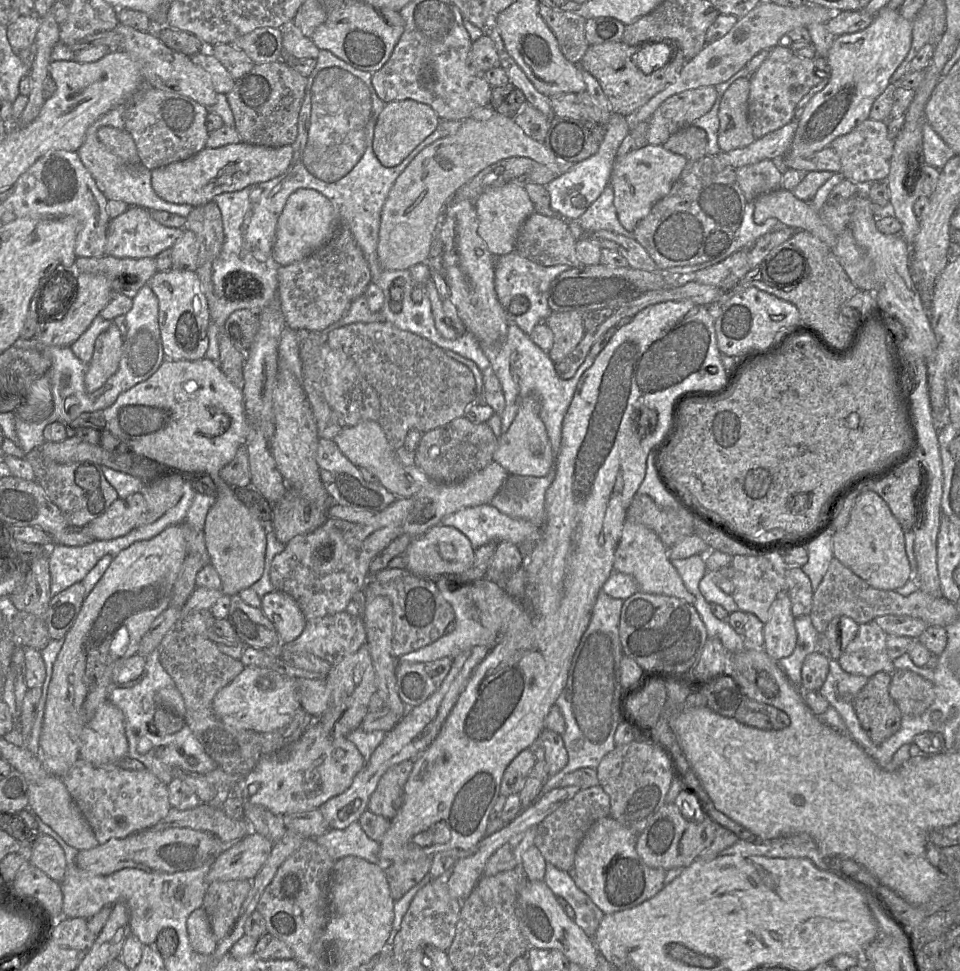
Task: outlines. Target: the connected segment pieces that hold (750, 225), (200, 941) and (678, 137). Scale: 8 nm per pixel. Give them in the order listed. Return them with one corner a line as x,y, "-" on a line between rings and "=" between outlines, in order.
749,201
745,207
741,224
730,244
730,254
740,249
750,248
758,238
772,231
779,222
776,218
768,218
763,223
758,224
754,220
754,211
755,203
=
204,908
193,911
187,920
187,931
194,951
203,955
211,955
215,951
216,939
=
693,124
680,129
663,144
665,149
686,157
688,161
705,157
707,145
706,131

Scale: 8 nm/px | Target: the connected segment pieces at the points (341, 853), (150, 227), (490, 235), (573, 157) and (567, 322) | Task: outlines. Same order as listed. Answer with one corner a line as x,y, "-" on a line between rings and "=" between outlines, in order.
359,821
345,829
330,829
315,840
334,861
353,856
373,864
385,865
379,856
379,843
366,835
=
130,206
123,214
110,220
106,233
105,254
116,258
155,259
162,251
171,248
183,232
183,228
161,225
151,217
146,208
=
513,181
485,190
475,202
479,220
478,232
489,250
496,257
516,251
519,232
534,213
535,204
529,197
522,181
=
556,115
550,118
544,143
555,154
572,163
588,159
600,148
600,143
591,135
584,121
=
552,311
546,324
554,333
554,345
548,352
557,364
571,354
586,334
583,313
578,311

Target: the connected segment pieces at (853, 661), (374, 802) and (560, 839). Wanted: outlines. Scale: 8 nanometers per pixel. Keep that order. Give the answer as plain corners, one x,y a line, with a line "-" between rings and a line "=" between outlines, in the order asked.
874,620
860,624
857,635
839,658
842,669
868,678
881,671
893,673
895,666
887,653
887,637
=
405,760
387,770
369,799
369,811
392,820
403,804
404,786
413,767
414,760
=
597,785
581,789
538,824
534,844
546,862
569,871
574,866
576,850
588,829
598,819
607,816
610,816
610,797
603,788

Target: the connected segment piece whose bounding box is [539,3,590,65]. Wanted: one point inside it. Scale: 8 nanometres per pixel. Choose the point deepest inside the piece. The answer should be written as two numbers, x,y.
568,27

